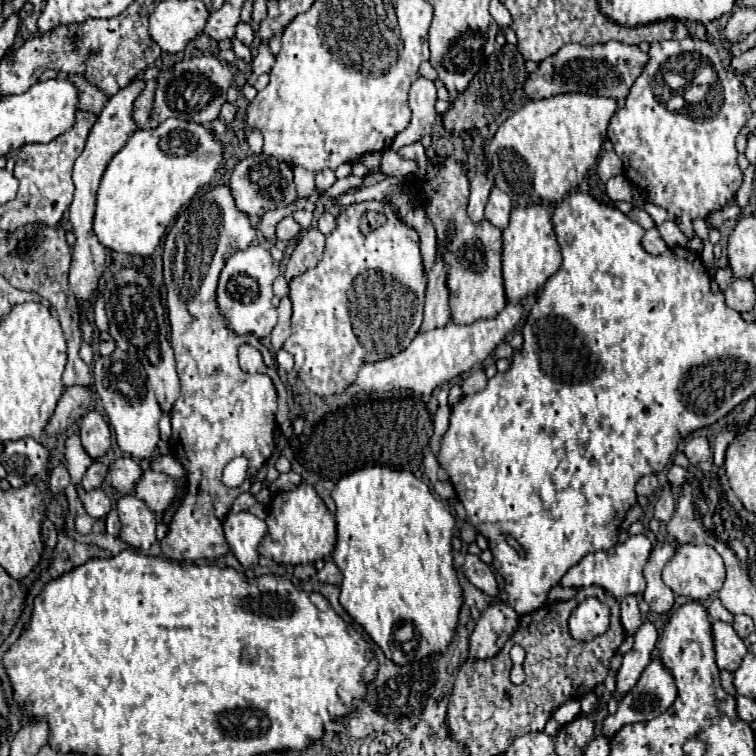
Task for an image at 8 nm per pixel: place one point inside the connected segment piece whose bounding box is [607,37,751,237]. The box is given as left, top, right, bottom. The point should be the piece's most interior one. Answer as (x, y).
(683, 157)

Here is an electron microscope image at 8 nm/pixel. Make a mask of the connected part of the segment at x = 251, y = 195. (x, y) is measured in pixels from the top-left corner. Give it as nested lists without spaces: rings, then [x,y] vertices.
[[[263,153],[245,157],[237,163],[235,171],[231,173],[229,189],[235,199],[237,209],[251,219],[259,219],[259,217],[263,217],[263,213],[273,211],[277,207],[285,207],[297,199],[295,183],[293,183],[293,169]]]

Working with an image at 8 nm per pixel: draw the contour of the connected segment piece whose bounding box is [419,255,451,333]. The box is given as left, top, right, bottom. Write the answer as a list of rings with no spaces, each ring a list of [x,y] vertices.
[[[437,255],[435,267],[427,273],[427,287],[425,287],[425,313],[423,313],[423,325],[419,333],[445,327],[451,321],[449,313],[449,291],[445,285],[447,277],[447,267]]]

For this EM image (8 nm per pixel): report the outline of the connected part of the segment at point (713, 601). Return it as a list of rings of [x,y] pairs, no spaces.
[[[717,597],[697,599],[697,601],[699,601],[701,605],[705,605],[705,609],[707,609],[707,613],[709,613],[709,617],[711,617],[711,619],[721,619],[721,621],[725,621],[725,623],[733,623],[733,613],[729,613],[729,611],[721,605],[721,601],[719,601]]]

